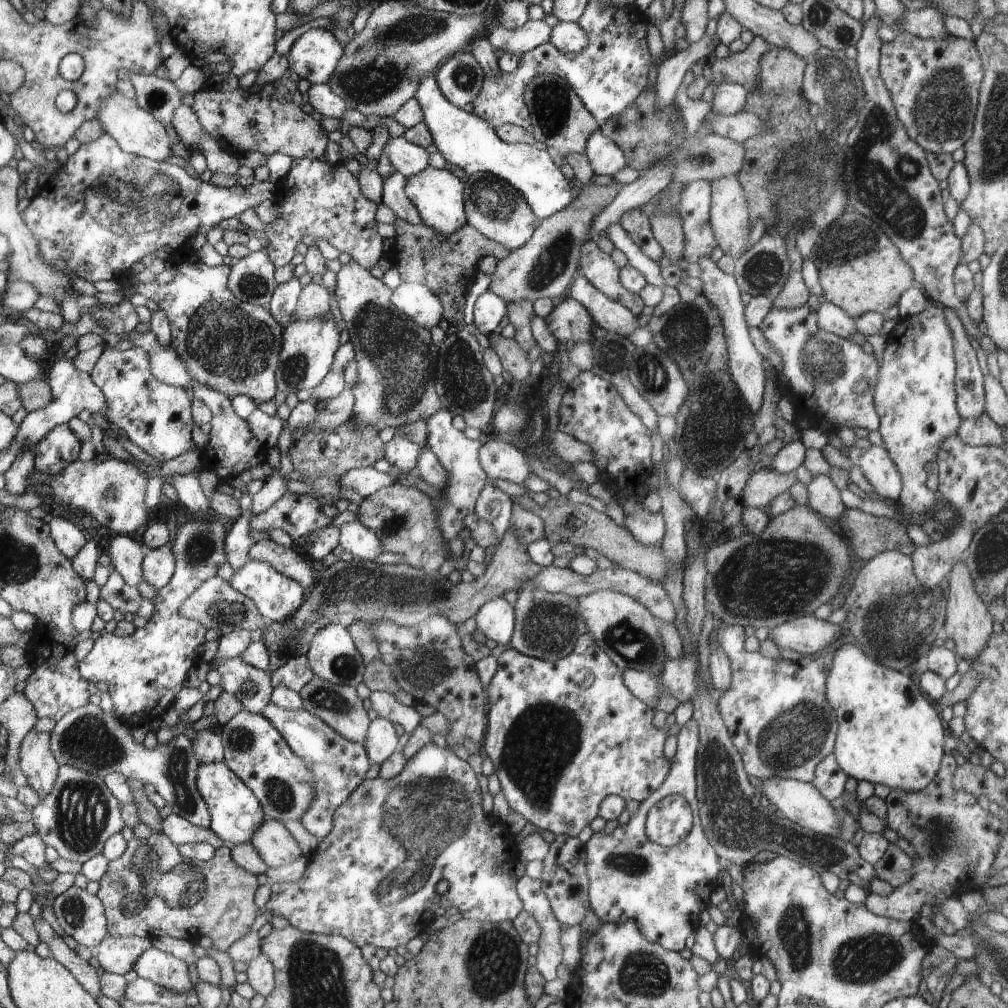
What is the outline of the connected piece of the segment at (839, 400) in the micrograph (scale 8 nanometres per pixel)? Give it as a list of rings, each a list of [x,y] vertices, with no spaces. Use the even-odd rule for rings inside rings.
[[[803,304],[795,309],[783,309],[778,307],[772,307],[770,312],[764,317],[764,320],[760,323],[759,329],[763,334],[763,337],[766,338],[767,343],[770,344],[771,348],[781,356],[781,363],[782,363],[782,373],[786,377],[788,389],[787,394],[795,400],[796,403],[796,414],[797,419],[807,419],[810,423],[809,428],[815,426],[815,428],[819,428],[820,430],[824,431],[824,434],[836,434],[841,427],[848,427],[848,428],[866,428],[869,432],[872,430],[879,430],[880,425],[880,418],[879,413],[875,409],[875,386],[876,383],[879,381],[879,368],[878,362],[875,360],[874,355],[866,354],[862,349],[862,346],[858,344],[852,344],[851,341],[848,339],[843,339],[834,333],[829,333],[825,331],[823,328],[819,326],[818,321],[818,314],[817,311],[810,309],[808,304]],[[866,379],[868,380],[869,389],[862,395],[856,395],[853,392],[853,386],[858,382],[858,380]]]

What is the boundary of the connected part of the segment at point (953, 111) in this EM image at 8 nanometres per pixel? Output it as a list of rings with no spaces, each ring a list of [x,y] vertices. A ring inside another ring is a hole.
[[[898,33],[892,42],[883,43],[879,69],[882,71],[883,81],[891,91],[899,118],[907,127],[907,133],[925,151],[932,154],[952,154],[972,136],[979,90],[984,76],[974,40],[947,34],[944,40],[937,41],[919,39],[910,33]]]

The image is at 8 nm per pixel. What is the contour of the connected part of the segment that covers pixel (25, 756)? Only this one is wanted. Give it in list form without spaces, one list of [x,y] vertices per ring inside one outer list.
[[[32,729],[22,739],[19,748],[19,764],[23,774],[27,778],[28,785],[40,795],[40,799],[44,798],[54,786],[59,769],[59,762],[51,749],[51,733],[38,732]]]

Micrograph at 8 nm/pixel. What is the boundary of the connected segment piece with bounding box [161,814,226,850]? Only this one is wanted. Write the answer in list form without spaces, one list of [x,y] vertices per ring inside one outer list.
[[[169,815],[162,821],[161,832],[168,835],[176,846],[186,843],[208,843],[216,849],[226,843],[210,828],[200,828],[178,815]]]

